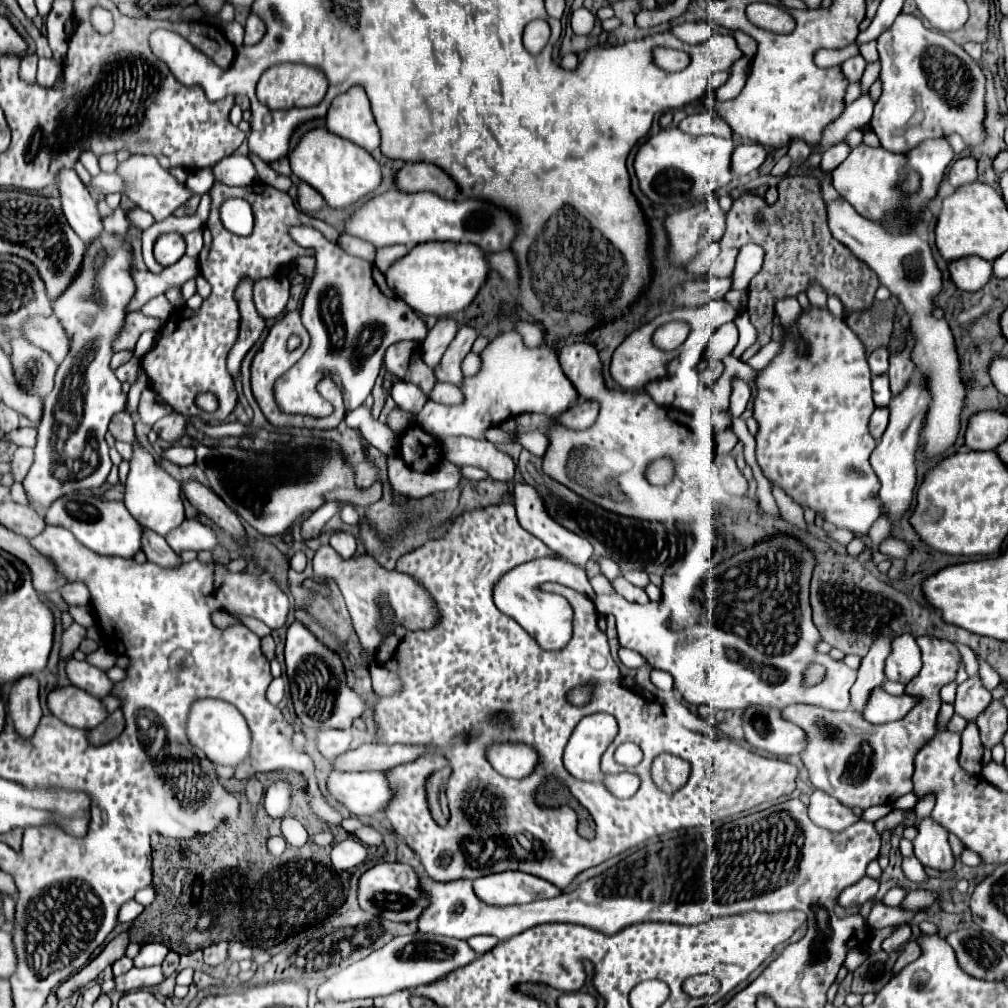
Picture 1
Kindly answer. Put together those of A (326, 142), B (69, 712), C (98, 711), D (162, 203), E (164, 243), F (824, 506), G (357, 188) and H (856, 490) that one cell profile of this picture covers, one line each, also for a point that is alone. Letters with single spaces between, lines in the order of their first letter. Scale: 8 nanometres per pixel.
A G
B C
D
E
F H

